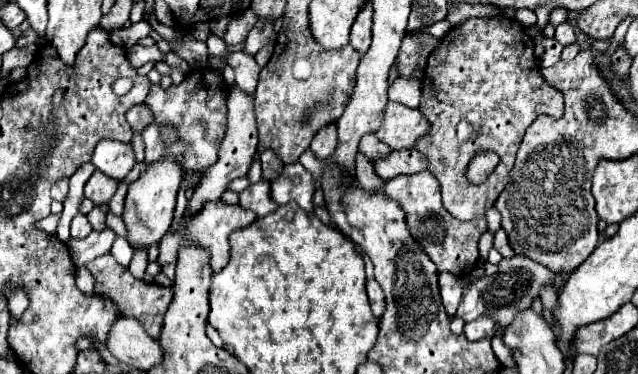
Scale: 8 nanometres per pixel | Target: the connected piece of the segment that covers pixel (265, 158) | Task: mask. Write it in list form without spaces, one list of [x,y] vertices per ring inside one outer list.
[[[264,150],[262,154],[260,154],[260,160],[262,160],[262,178],[264,180],[270,180],[270,178],[274,178],[280,170],[282,170],[282,162],[280,162],[280,158],[276,156],[276,152],[274,150]]]

